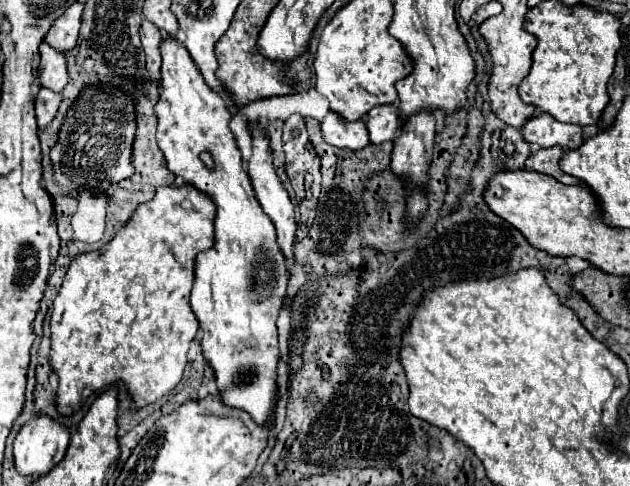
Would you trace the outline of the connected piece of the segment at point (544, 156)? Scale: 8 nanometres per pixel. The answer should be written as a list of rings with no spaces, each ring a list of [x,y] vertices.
[[[551,146],[551,148],[545,148],[545,150],[537,150],[533,152],[527,162],[525,162],[525,168],[529,170],[535,170],[535,172],[541,172],[541,174],[549,174],[553,178],[557,178],[559,182],[563,184],[577,184],[581,180],[577,180],[575,176],[569,176],[565,174],[561,168],[559,168],[559,158],[561,158],[563,150],[559,146]]]

